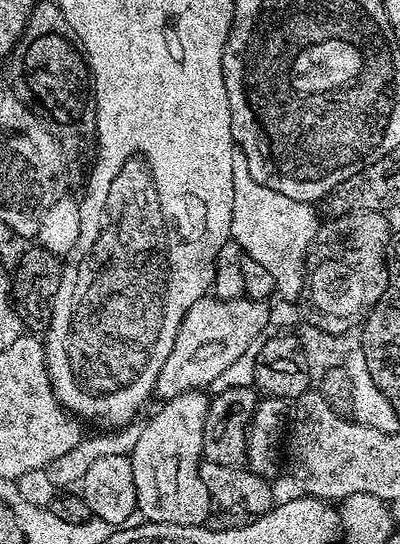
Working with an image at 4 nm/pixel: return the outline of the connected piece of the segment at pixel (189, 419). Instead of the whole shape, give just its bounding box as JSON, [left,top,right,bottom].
[129,391,213,525]

